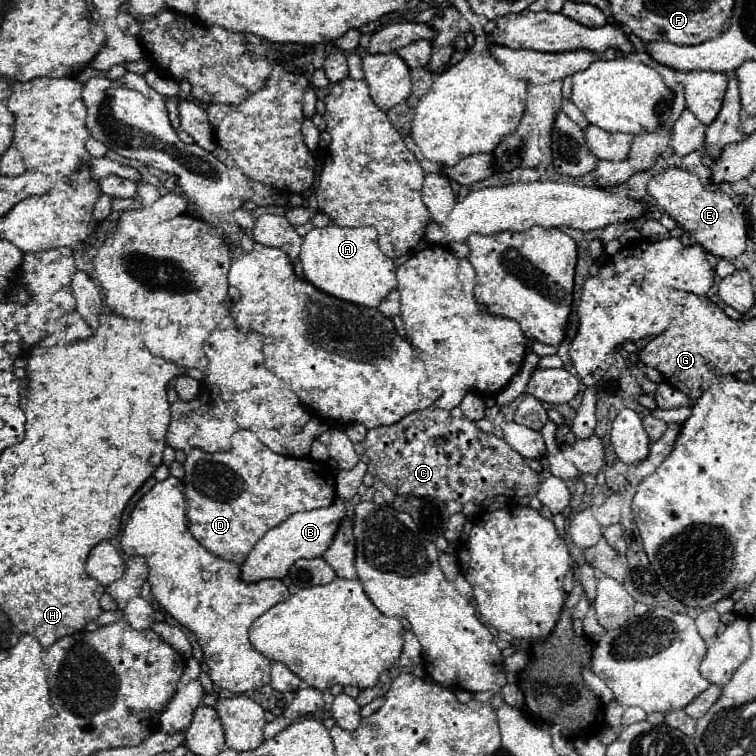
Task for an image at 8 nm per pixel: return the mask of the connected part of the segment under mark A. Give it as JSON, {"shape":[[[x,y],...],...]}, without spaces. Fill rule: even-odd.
{"shape":[[[329,224],[305,234],[299,262],[305,278],[323,292],[361,306],[379,306],[395,288],[395,264],[377,246],[377,230],[371,226],[343,228]]]}

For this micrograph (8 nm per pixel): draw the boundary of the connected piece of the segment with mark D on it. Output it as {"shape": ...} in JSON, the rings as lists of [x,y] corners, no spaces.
{"shape":[[[237,430],[231,438],[231,448],[223,452],[203,452],[201,448],[193,448],[185,460],[185,496],[187,496],[187,518],[191,536],[201,542],[209,552],[243,564],[249,550],[257,544],[257,540],[271,528],[289,518],[299,510],[325,508],[335,502],[335,472],[327,462],[283,456],[269,450],[259,442],[253,430]]]}

